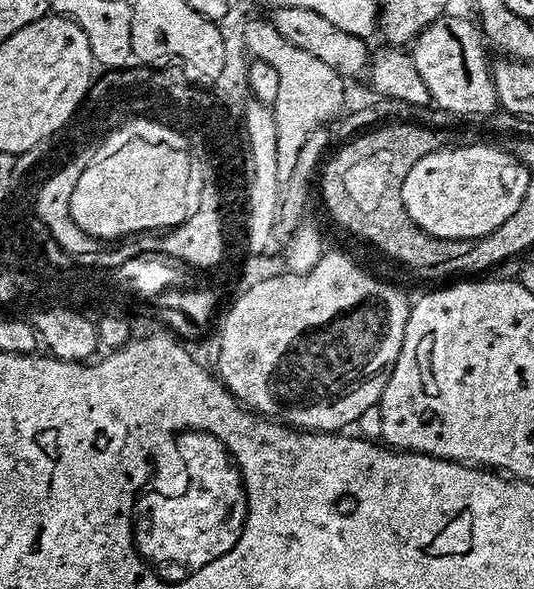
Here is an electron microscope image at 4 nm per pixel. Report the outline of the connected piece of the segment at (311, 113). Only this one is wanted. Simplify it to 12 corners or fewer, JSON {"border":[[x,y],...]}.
{"border":[[271,25],[243,32],[254,59],[281,78],[273,105],[277,170],[343,104],[344,77]]}

